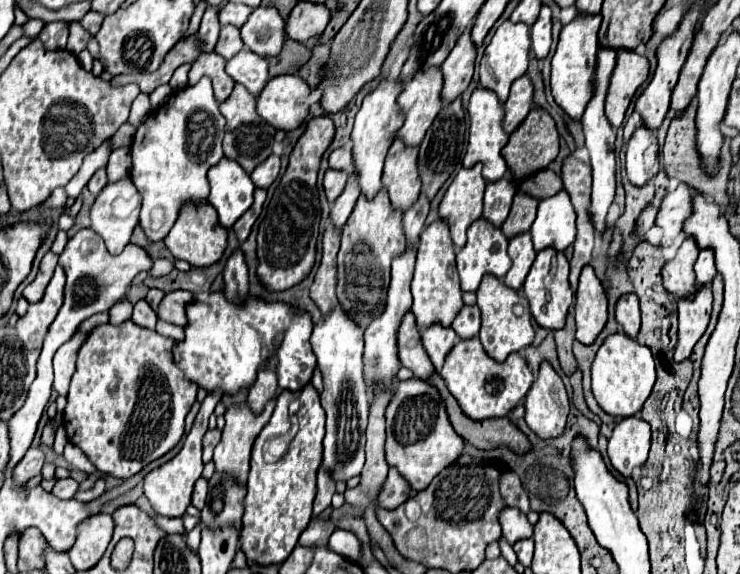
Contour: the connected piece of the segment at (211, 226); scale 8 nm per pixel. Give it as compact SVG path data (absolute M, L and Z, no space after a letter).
M206 204L202 206L202 210L182 210L170 234L166 236L164 244L168 246L170 254L176 260L186 260L194 268L208 268L222 258L226 250L226 240L228 240L228 232L220 226L218 214L214 214L214 208Z

